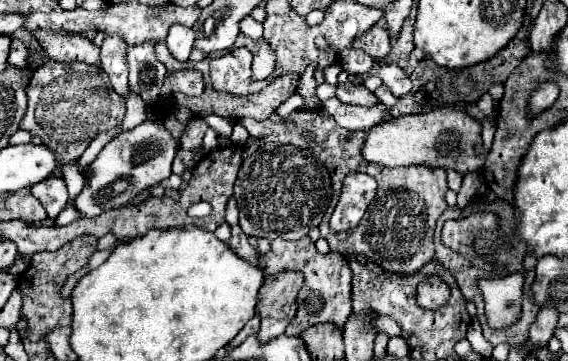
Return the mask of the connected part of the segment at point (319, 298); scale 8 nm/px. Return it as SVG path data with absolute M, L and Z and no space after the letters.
M306 236L306 238L300 238L296 242L288 242L282 238L274 240L272 250L262 258L266 258L266 264L264 264L266 274L282 272L284 268L298 268L306 276L306 284L302 286L302 290L298 294L298 312L296 312L294 320L288 324L286 336L298 336L302 330L306 330L318 322L330 322L338 328L344 326L346 318L352 314L352 300L350 300L352 270L346 268L342 254L338 254L338 252L320 254L316 250L314 242Z

